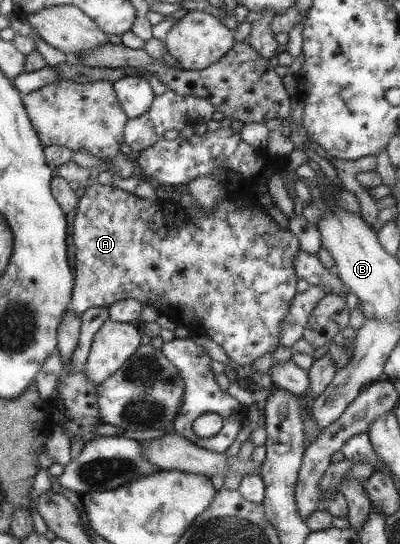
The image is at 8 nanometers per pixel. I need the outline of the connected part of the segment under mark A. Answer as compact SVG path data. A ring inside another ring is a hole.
M91 182L91 186L81 191L79 207L73 223L73 240L76 247L76 267L73 295L69 309L78 314L83 314L91 308L110 308L120 299L138 299L145 305L154 307L159 315L168 317L175 322L179 330L193 335L195 338L208 335L216 341L230 357L232 365L239 371L245 372L257 357L270 353L279 347L281 341L282 322L285 321L291 302L295 297L295 283L298 276L295 273L294 257L300 250L298 239L288 229L281 229L259 206L246 205L243 197L227 192L223 199L211 211L204 212L202 207L193 199L190 207L183 207L183 203L173 202L170 199L160 201L144 199L123 190L123 187L104 186L103 183Z

